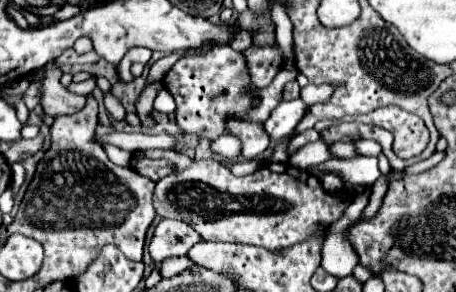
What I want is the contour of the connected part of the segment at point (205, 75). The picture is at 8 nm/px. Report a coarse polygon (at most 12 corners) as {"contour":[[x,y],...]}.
{"contour":[[229,46],[183,56],[163,78],[177,124],[225,134],[225,118],[265,122],[297,70],[263,90]]}

